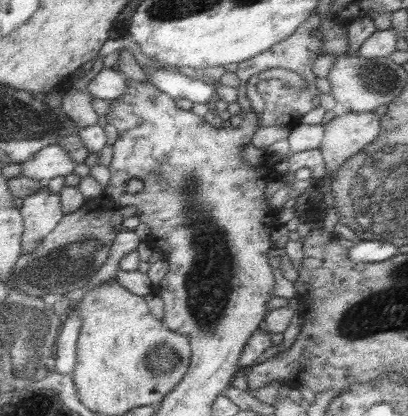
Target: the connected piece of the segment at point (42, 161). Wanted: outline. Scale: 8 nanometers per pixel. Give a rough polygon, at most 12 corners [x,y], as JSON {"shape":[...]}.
{"shape":[[54,143],[21,164],[22,176],[51,180],[72,174],[76,162]]}

